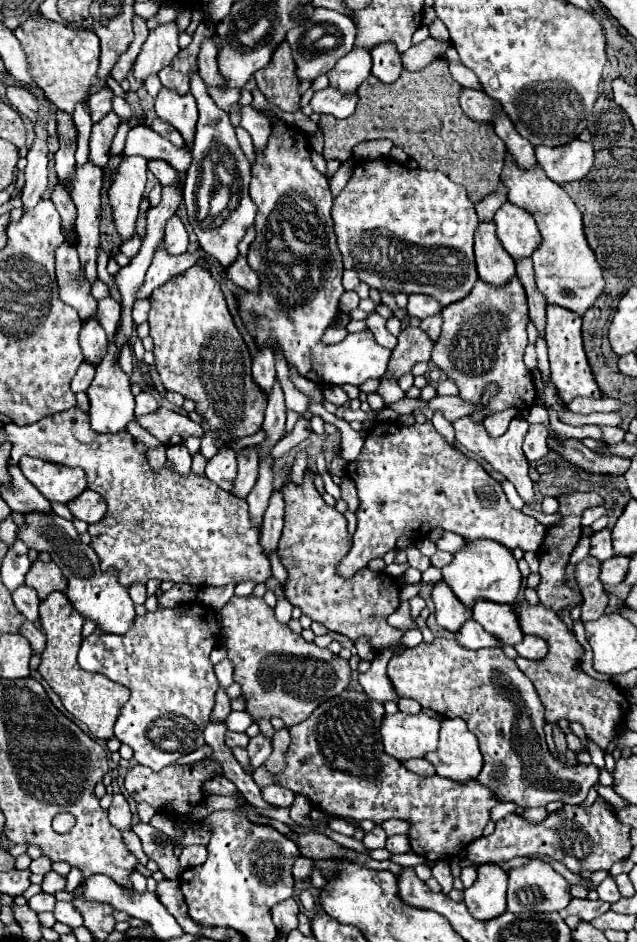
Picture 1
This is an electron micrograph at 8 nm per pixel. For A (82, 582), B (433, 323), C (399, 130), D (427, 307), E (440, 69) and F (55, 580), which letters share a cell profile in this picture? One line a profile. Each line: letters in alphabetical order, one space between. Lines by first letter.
A
B
C E
D
F

